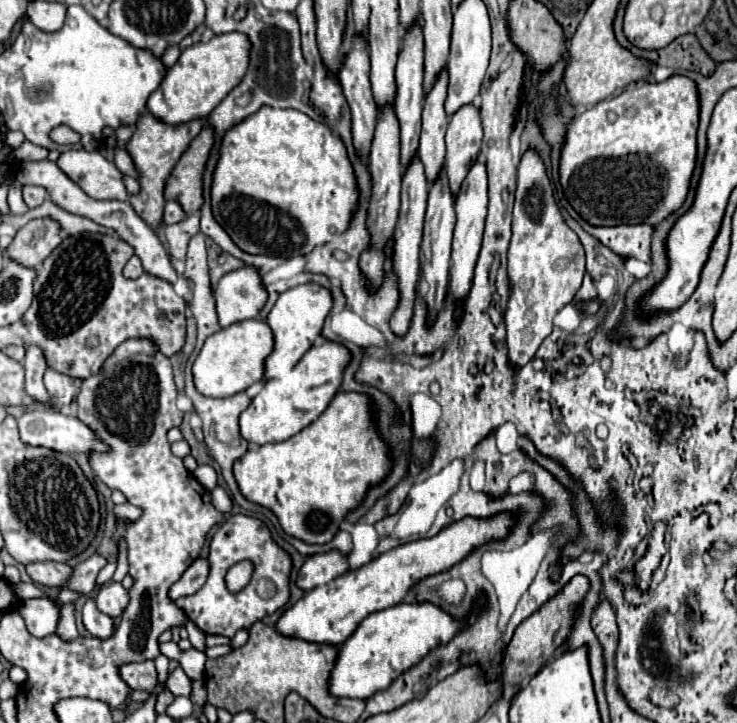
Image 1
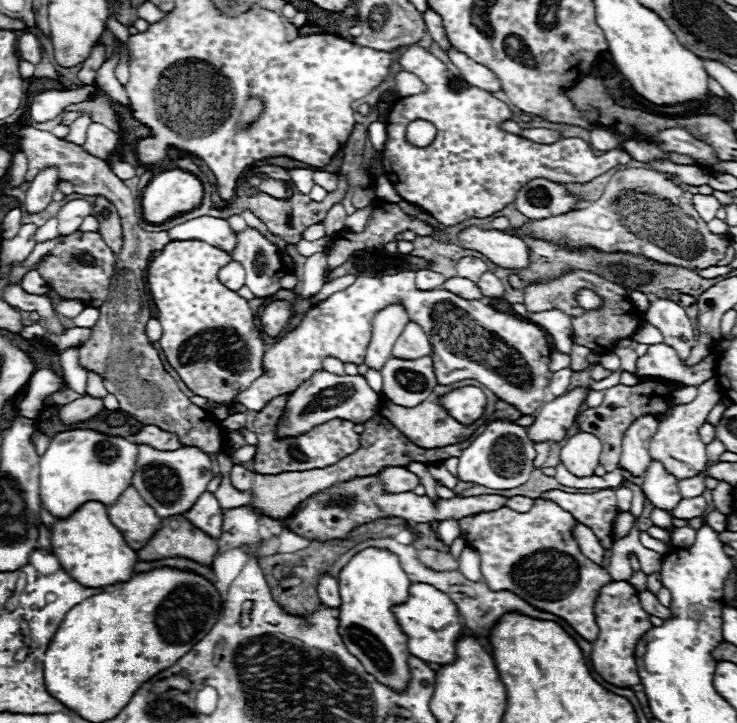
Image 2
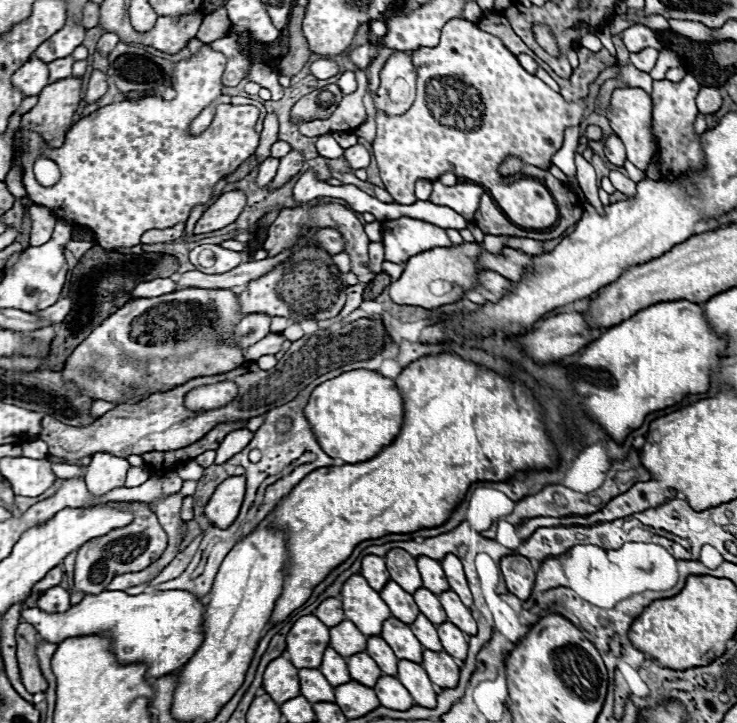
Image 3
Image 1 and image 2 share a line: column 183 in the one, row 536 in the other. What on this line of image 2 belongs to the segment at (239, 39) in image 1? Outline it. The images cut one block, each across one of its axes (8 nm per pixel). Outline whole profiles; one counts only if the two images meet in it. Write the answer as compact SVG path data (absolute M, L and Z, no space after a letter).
M86 502L66 520L56 520L52 534L52 552L62 568L86 588L106 588L120 580L130 580L138 554L126 544L120 530L110 522L106 506L100 502Z

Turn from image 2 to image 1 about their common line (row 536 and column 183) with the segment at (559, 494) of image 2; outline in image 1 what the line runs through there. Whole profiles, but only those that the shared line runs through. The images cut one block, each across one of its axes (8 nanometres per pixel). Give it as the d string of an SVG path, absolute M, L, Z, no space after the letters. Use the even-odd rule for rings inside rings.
M232 516L228 518L216 536L210 542L210 574L206 584L192 596L176 600L176 606L204 632L204 634L220 634L232 638L238 630L250 628L254 622L270 616L278 608L288 602L288 578L292 570L290 556L272 540L268 528L258 518L248 516ZM250 560L254 564L254 574L248 586L240 592L230 592L226 588L226 572L230 566Z

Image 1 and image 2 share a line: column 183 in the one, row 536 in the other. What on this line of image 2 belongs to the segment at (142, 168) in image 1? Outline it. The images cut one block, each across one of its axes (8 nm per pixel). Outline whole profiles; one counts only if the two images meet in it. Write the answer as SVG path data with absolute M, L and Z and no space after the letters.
M130 486L116 504L108 506L108 518L122 532L128 546L134 550L144 548L144 544L156 534L156 528L160 528L162 520L142 500L134 486Z

